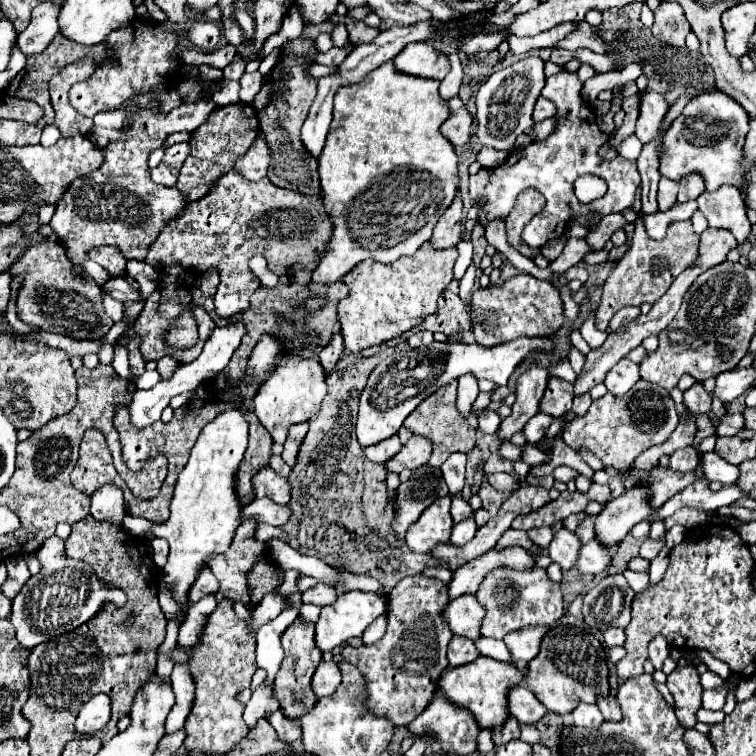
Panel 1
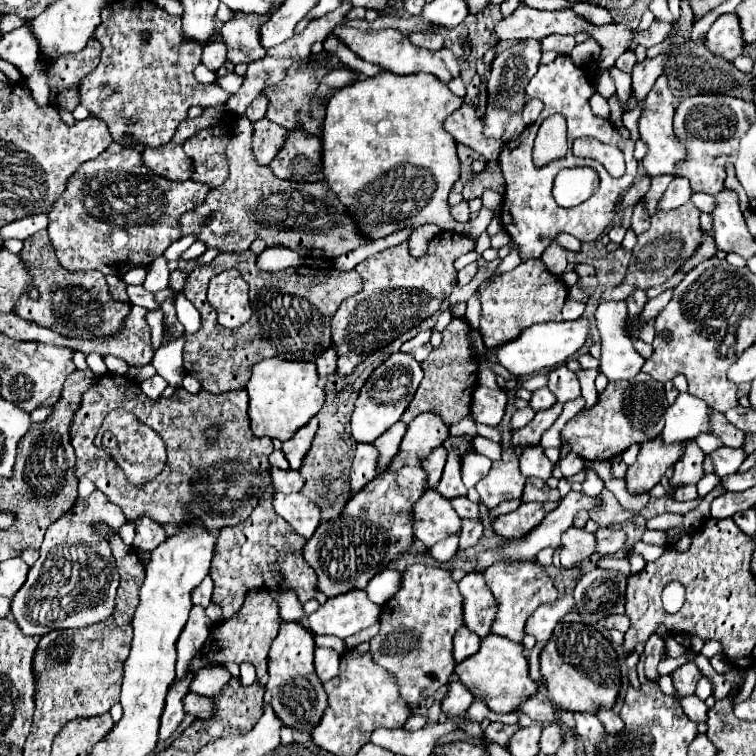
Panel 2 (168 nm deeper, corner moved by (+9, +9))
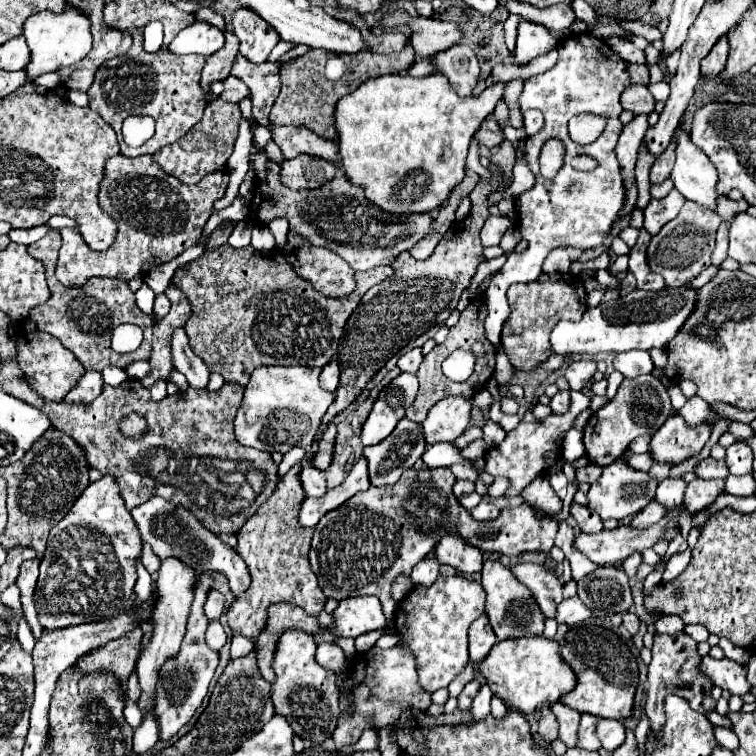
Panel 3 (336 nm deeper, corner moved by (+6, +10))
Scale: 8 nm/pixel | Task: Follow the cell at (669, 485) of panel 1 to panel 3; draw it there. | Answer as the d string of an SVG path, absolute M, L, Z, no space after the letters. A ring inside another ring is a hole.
M709 457L709 459L701 461L701 465L697 465L695 473L701 479L725 479L729 475L729 469L727 469L727 465L725 465L723 459L715 461L713 457Z

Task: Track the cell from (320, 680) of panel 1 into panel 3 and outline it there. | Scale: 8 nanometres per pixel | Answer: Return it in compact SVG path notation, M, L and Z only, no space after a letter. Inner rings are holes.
M319 643L317 663L331 669L331 671L339 671L345 663L345 653L337 643Z

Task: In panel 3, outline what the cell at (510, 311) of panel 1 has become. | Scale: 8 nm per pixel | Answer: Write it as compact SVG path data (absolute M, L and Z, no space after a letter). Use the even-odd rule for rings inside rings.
M541 273L533 283L517 283L507 291L513 307L501 333L501 345L515 369L531 371L549 359L549 333L561 319L579 321L587 309L587 291L583 279L571 273Z

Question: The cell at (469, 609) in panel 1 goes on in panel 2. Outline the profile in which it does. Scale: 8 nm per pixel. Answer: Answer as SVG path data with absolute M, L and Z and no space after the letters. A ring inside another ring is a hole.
M470 572L458 582L460 594L464 598L464 624L474 630L480 638L484 638L490 632L494 614L496 614L496 602L492 598L492 592L484 584L484 578L480 572Z

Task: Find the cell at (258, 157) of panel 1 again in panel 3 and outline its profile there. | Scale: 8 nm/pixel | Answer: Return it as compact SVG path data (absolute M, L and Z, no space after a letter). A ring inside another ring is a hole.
M271 127L273 141L283 149L285 159L293 159L301 153L333 161L341 165L341 155L337 153L337 141L329 141L305 127Z

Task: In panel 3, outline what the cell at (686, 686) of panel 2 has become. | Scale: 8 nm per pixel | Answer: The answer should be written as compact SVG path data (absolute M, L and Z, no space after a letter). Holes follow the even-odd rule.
M703 657L701 671L721 689L731 691L733 695L745 695L751 691L751 683L747 681L747 667L731 661L731 659L713 659Z

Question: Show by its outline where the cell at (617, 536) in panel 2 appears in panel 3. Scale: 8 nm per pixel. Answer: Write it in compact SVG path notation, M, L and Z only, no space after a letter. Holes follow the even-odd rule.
M651 501L641 513L637 513L633 517L631 527L635 527L635 529L647 529L647 527L655 525L663 515L665 515L665 505L661 505L659 501Z

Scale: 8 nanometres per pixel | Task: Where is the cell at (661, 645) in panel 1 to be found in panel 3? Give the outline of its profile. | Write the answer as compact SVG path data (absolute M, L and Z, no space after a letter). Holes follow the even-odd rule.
M687 633L675 635L655 635L653 643L653 659L649 663L649 687L647 687L647 701L645 701L645 715L649 717L651 731L659 733L665 725L665 697L667 695L681 695L695 707L699 713L707 715L715 711L717 701L711 697L713 683L703 673L697 673L697 665L701 665L701 655L697 653L697 641L693 641Z

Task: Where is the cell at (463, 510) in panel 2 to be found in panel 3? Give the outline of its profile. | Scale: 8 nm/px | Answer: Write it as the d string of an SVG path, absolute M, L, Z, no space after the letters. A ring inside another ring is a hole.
M481 501L475 509L471 509L471 515L473 515L477 521L495 519L495 517L499 515L499 507L495 507L493 503L485 503L485 501Z

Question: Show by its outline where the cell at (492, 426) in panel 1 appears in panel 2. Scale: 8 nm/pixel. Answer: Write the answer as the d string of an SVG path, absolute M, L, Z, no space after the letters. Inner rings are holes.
M478 386L474 390L474 398L472 398L472 416L476 422L480 424L488 424L488 426L498 426L502 416L504 416L504 408L506 408L508 398L504 396L504 392L498 390L488 390Z

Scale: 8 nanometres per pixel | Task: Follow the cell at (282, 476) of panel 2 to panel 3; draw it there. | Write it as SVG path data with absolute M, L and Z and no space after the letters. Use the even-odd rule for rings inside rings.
M305 467L301 471L301 483L303 489L309 497L321 497L327 493L327 481L325 481L325 471L317 469L317 467Z

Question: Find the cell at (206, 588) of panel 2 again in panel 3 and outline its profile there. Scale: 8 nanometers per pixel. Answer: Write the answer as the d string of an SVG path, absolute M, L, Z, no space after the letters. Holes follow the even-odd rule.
M213 589L207 597L207 603L205 603L205 615L211 621L215 621L215 619L221 617L223 609L225 609L225 595L221 595L217 589Z

